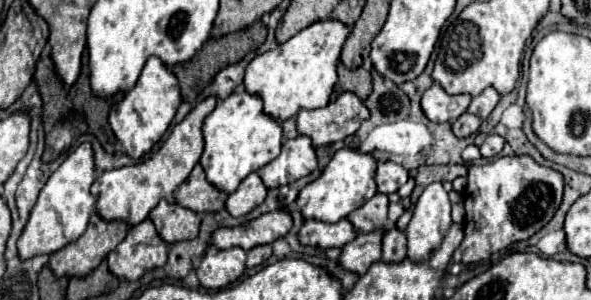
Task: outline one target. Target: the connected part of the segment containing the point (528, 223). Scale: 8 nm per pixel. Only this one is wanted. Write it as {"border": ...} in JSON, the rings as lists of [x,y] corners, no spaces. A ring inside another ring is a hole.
{"border":[[[529,156],[495,158],[483,166],[471,164],[467,178],[469,182],[463,190],[465,238],[453,254],[453,260],[461,264],[485,260],[513,242],[531,238],[553,218],[563,198],[563,176],[539,166]]]}

